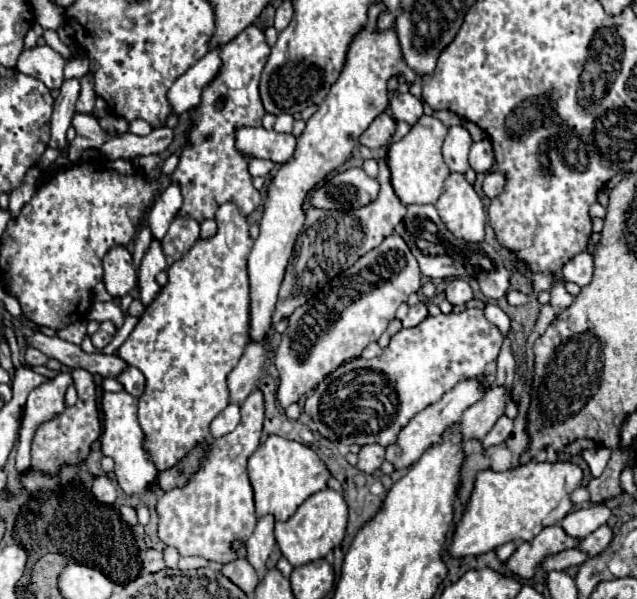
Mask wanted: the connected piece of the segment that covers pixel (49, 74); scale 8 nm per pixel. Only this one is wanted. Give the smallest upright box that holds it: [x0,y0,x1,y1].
[16,45,66,89]

